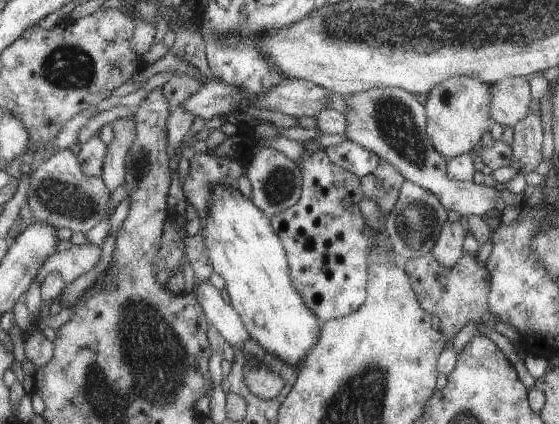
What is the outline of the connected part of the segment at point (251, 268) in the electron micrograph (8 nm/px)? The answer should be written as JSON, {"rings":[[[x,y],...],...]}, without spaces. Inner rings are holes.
{"rings":[[[212,186],[208,196],[207,214],[201,220],[199,232],[206,248],[206,255],[215,271],[223,280],[230,305],[237,311],[249,337],[253,337],[267,352],[277,355],[287,364],[299,366],[301,360],[316,343],[320,334],[321,320],[305,305],[300,293],[293,288],[288,275],[287,253],[271,225],[270,218],[261,212],[251,200],[241,196],[235,186]]]}

